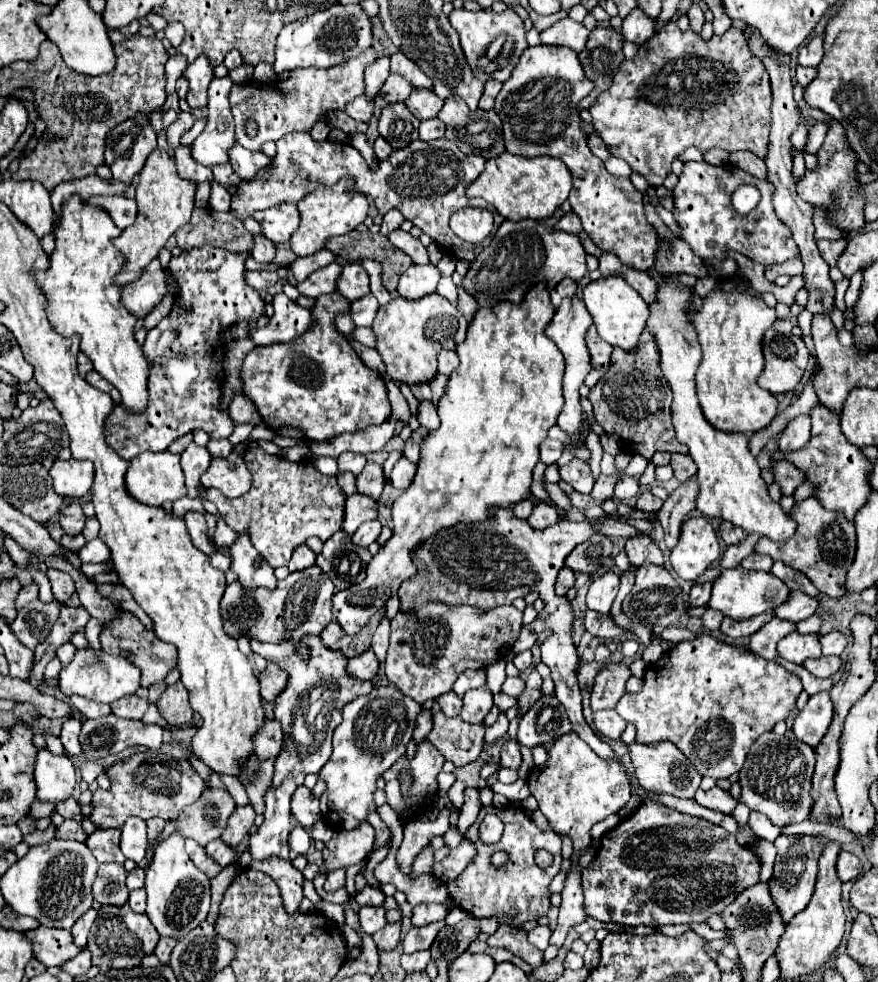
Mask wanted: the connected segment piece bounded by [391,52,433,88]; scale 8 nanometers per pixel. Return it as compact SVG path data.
M401 52L391 56L391 72L407 78L415 88L431 88L433 86L431 78L425 76L421 72L421 68L413 60L405 58L405 54L401 54Z

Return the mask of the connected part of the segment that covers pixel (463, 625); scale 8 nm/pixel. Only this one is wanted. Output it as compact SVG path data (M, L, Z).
M429 602L417 612L399 612L391 620L385 676L397 690L419 704L435 700L453 688L453 682L463 670L479 670L505 658L519 636L521 616L523 614L513 606L497 606L481 614L471 606L449 608L439 602Z

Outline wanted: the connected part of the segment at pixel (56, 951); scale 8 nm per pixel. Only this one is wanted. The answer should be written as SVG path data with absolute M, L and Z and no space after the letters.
M39 926L37 930L27 932L29 940L33 942L33 954L39 962L49 966L63 966L67 960L75 958L81 948L73 944L71 930L49 930Z

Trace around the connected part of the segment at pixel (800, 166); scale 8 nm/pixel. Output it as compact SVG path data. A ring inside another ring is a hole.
M793 147L793 156L795 157L793 162L792 176L795 180L802 177L806 170L803 154L804 153L802 151L799 151Z

